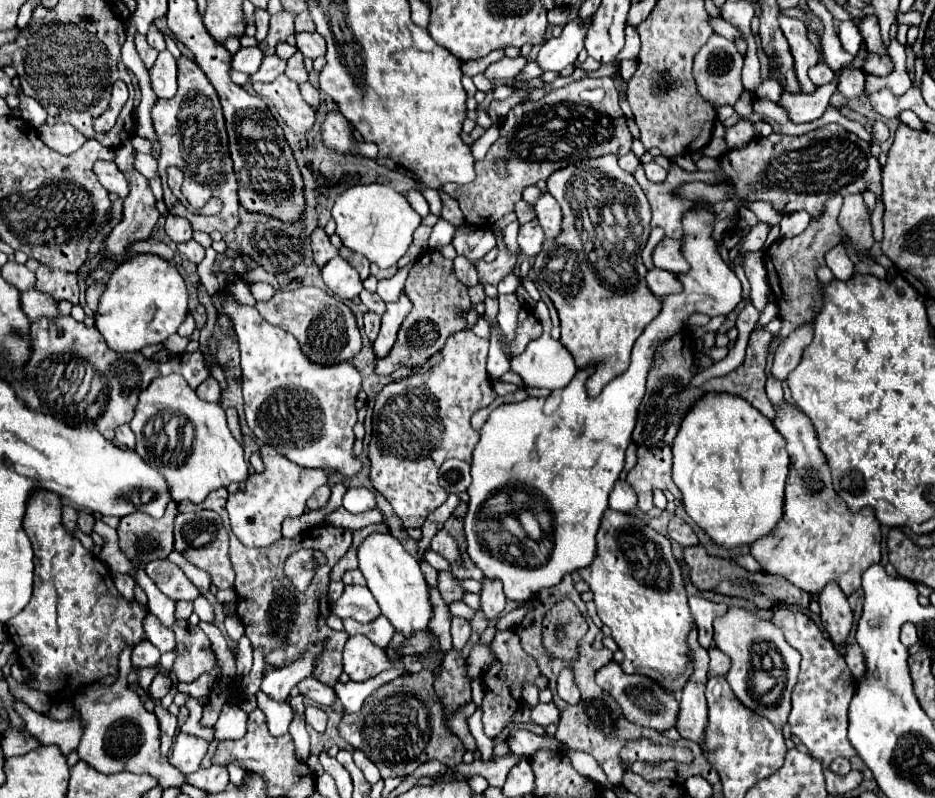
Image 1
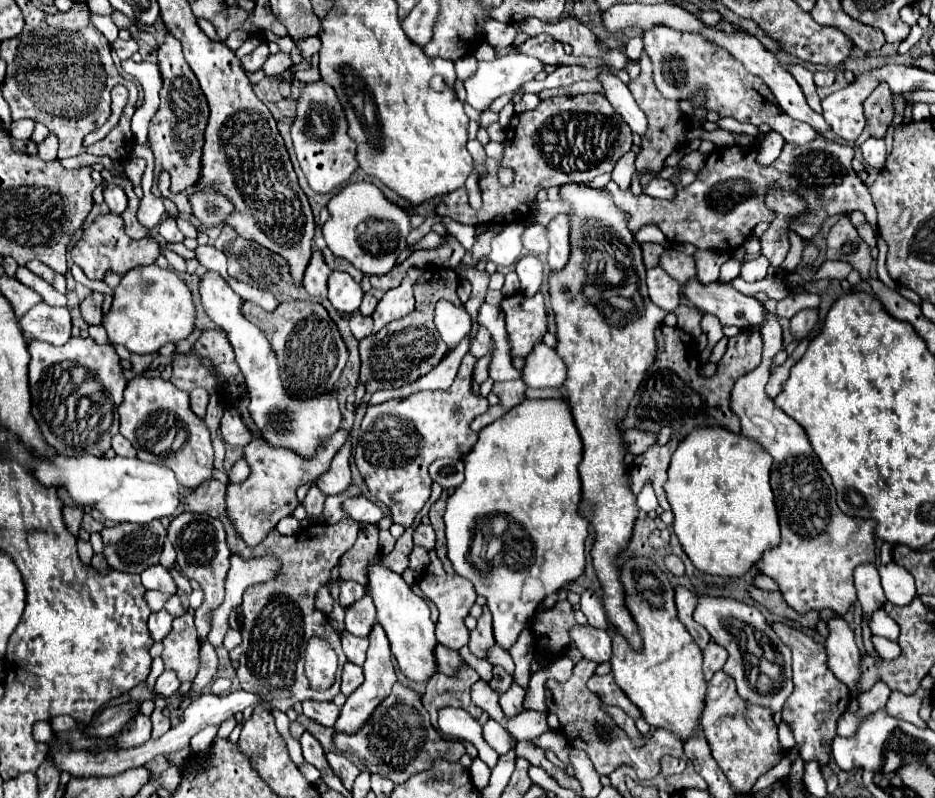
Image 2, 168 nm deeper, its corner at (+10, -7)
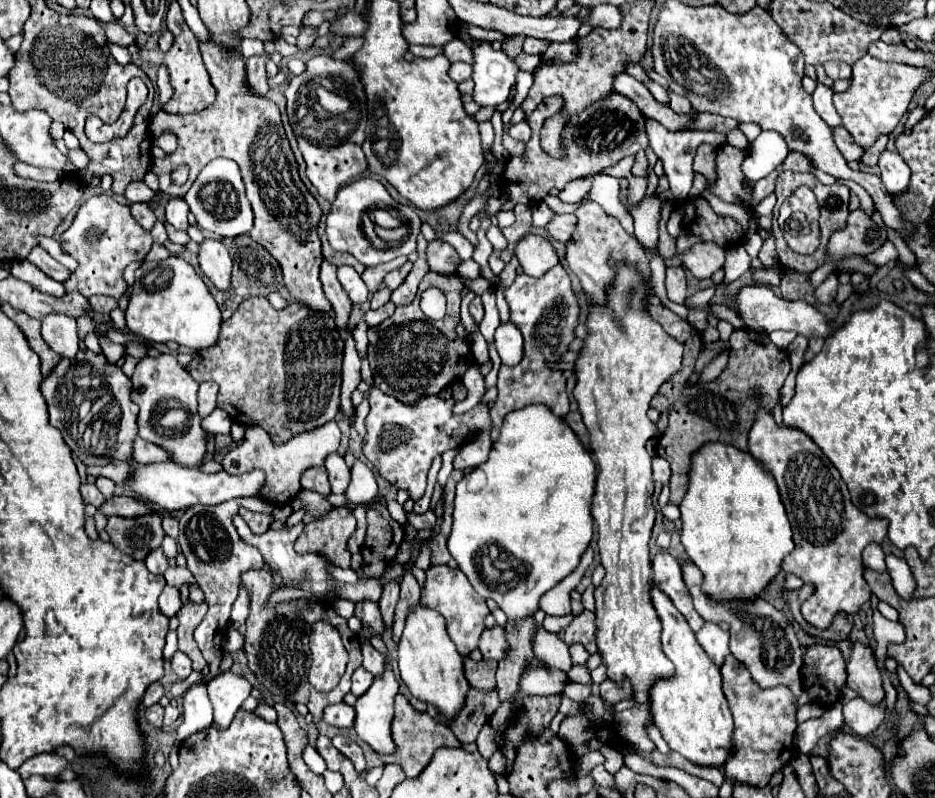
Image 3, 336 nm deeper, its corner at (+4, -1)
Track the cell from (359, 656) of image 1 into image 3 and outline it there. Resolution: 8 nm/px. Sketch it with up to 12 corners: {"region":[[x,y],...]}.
{"region":[[363,667],[353,673],[351,693],[357,697],[369,689],[373,675]]}

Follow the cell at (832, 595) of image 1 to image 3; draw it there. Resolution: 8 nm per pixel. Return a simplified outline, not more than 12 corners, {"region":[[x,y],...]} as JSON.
{"region":[[851,645],[847,687],[867,703],[885,697],[873,651]]}

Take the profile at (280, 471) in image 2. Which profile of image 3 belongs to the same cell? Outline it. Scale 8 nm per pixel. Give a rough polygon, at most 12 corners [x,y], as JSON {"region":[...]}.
{"region":[[335,421],[283,445],[261,427],[225,455],[231,475],[261,469],[259,497],[291,503],[301,475],[337,451]]}

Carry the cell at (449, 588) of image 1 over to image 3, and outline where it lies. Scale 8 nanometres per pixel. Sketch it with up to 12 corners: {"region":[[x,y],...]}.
{"region":[[431,565],[421,601],[445,617],[463,657],[489,615],[459,569]]}

